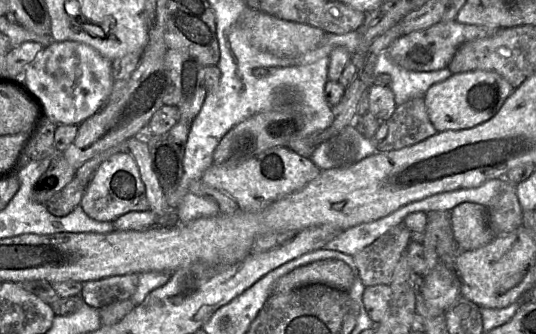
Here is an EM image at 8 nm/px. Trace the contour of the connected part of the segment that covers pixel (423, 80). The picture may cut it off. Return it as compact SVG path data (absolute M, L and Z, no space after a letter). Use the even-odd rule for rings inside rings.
M386 52L376 55L373 79L380 74L387 74L391 78L388 86L393 92L396 106L417 97L421 97L434 84L442 82L453 74L448 67L430 71L416 72L406 70L390 60Z

